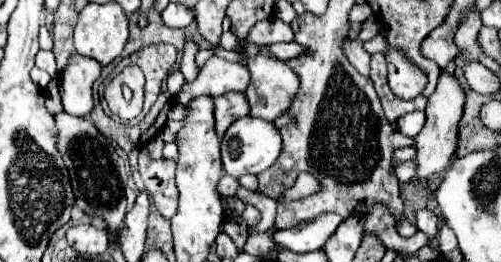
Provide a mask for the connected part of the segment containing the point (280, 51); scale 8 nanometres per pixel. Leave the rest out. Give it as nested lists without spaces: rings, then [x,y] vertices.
[[[275,43],[275,45],[267,45],[267,51],[269,51],[269,55],[271,57],[277,57],[277,59],[281,59],[281,61],[287,61],[287,59],[291,59],[291,57],[297,57],[297,55],[301,55],[301,53],[305,53],[305,49],[301,47],[301,45],[297,45],[297,43]]]

